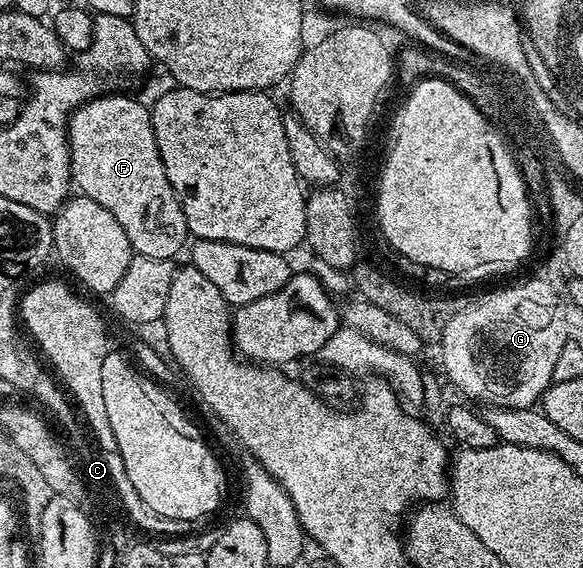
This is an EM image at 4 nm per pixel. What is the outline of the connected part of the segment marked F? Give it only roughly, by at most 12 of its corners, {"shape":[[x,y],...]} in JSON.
{"shape":[[100,94],[71,113],[71,182],[132,253],[189,240],[151,109]]}

